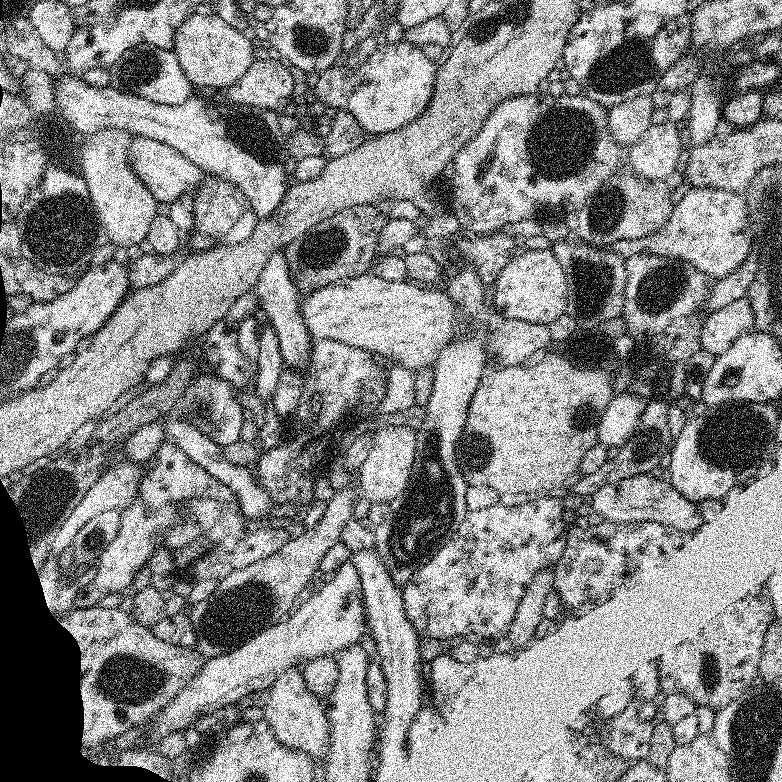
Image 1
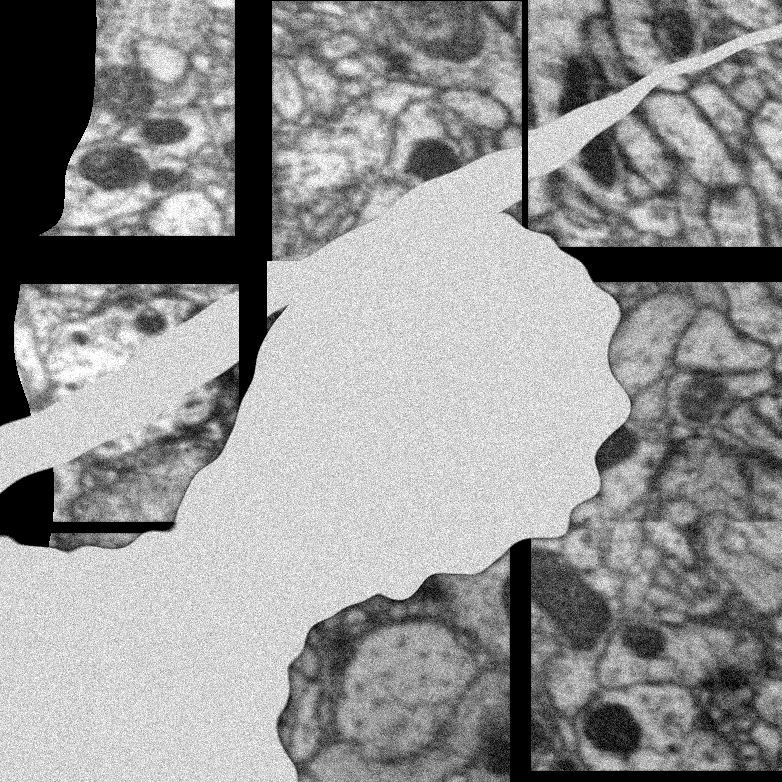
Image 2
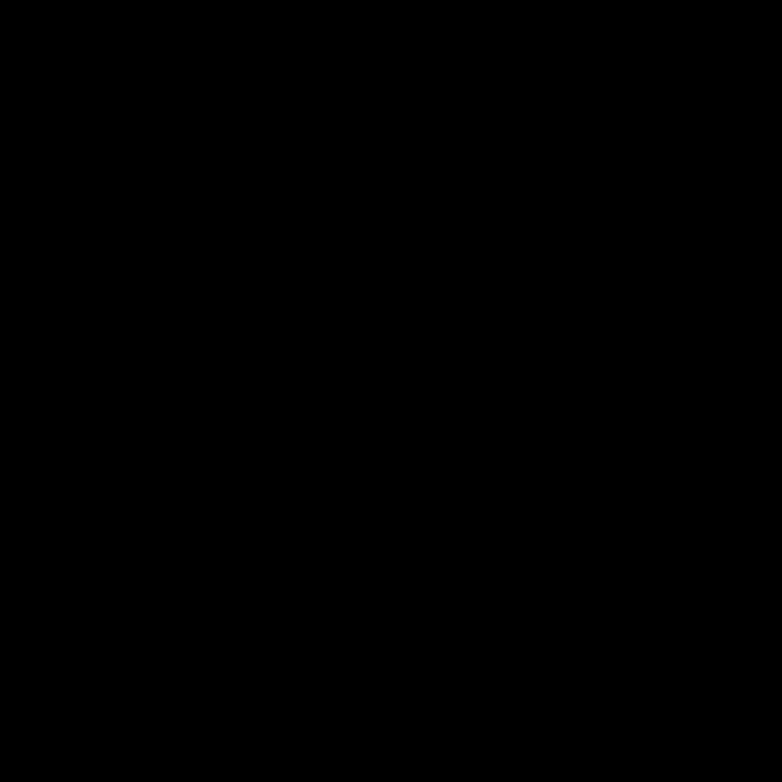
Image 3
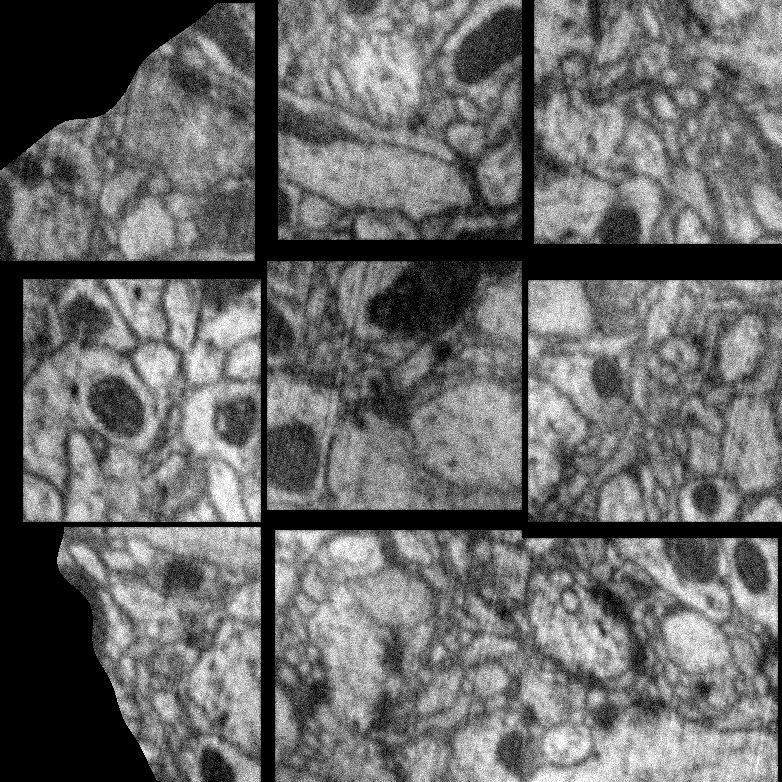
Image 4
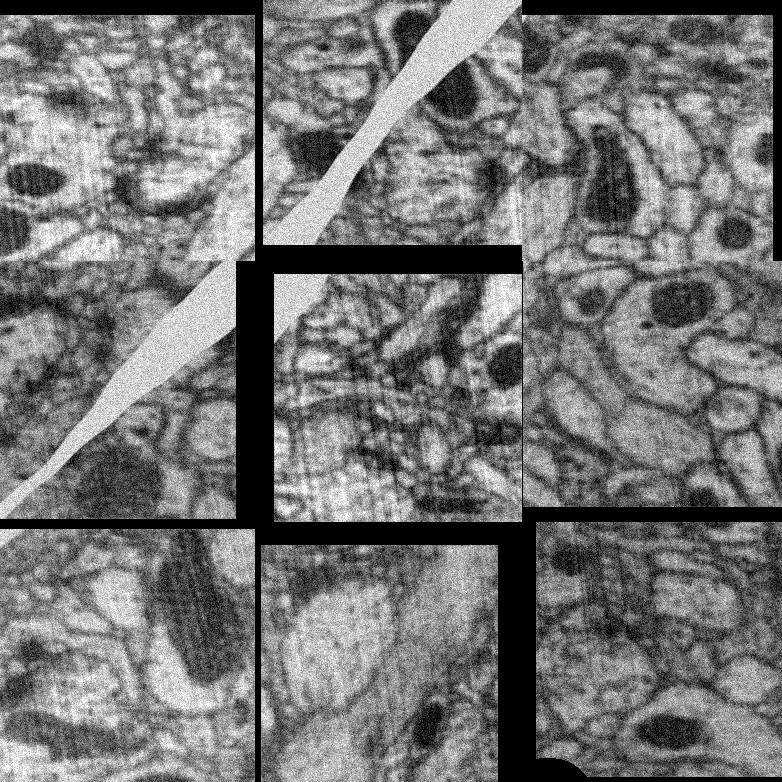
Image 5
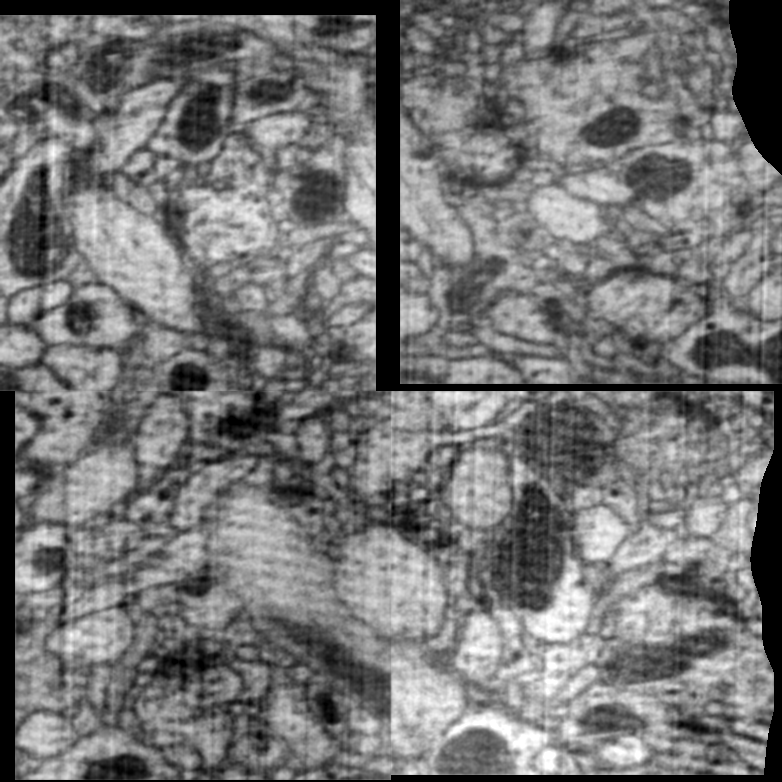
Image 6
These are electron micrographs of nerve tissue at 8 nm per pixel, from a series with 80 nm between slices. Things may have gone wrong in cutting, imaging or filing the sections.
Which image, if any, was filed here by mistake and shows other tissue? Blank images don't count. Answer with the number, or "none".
1

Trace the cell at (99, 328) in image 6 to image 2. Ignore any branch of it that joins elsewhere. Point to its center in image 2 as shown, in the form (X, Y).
(708, 348)

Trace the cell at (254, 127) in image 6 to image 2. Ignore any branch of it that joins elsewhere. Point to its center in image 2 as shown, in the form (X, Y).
(482, 112)

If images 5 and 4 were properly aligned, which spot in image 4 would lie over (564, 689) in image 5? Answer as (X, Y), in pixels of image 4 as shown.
(219, 677)

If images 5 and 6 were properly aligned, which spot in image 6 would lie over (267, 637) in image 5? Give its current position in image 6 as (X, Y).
(455, 567)

